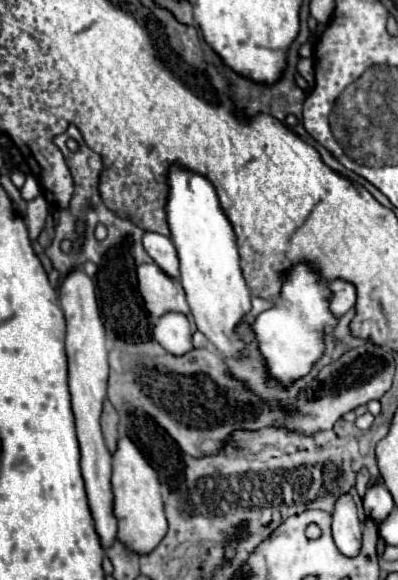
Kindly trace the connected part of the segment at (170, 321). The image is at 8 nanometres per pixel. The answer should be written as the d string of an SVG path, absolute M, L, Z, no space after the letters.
M170 313L156 321L154 339L172 355L186 355L192 349L190 321L182 313Z

